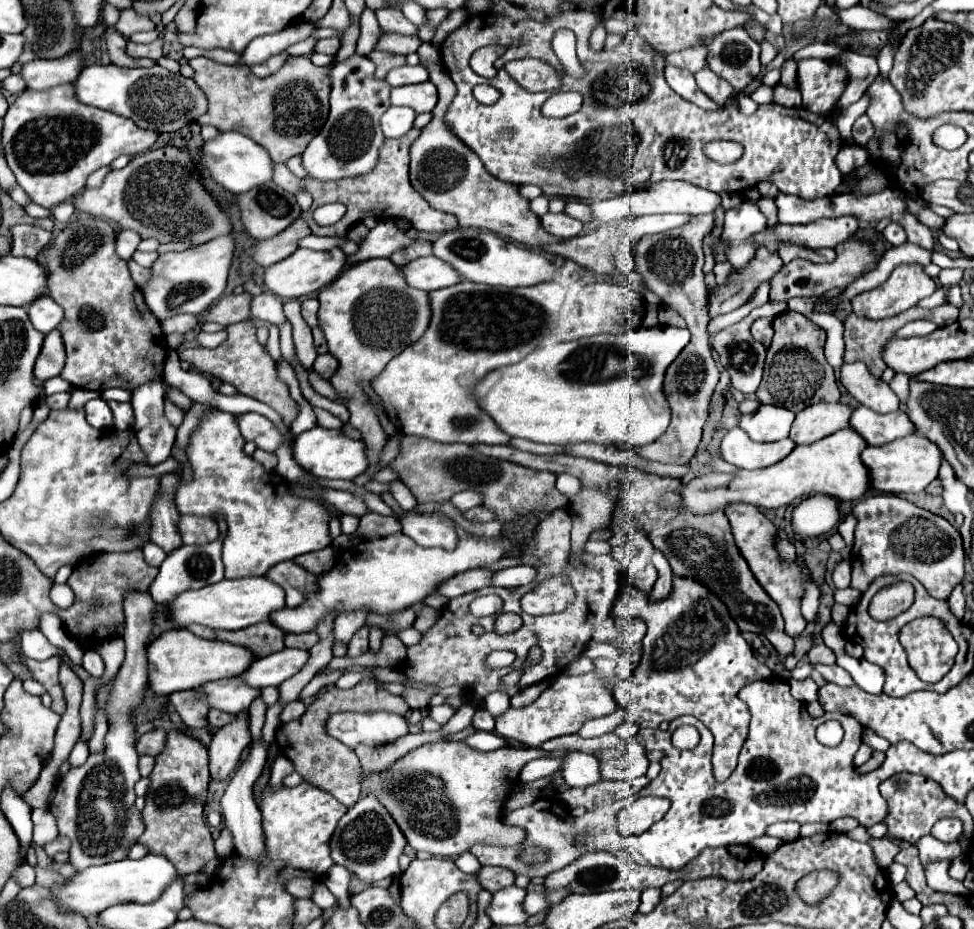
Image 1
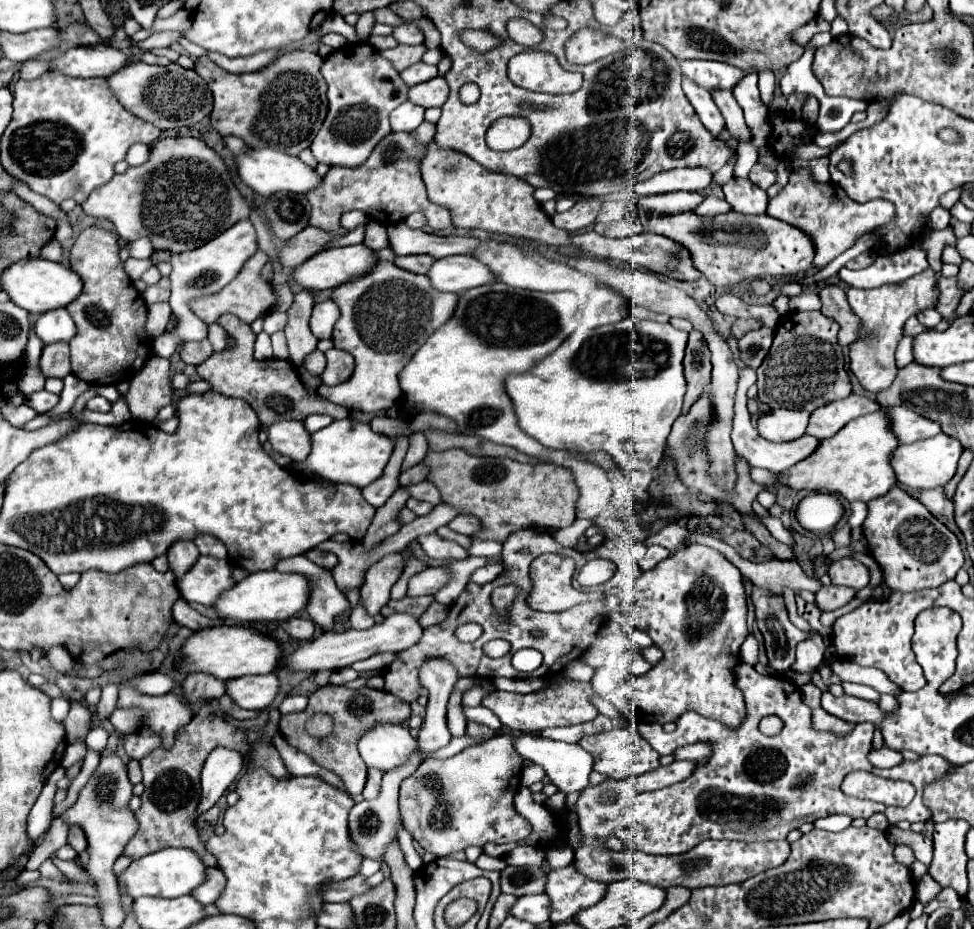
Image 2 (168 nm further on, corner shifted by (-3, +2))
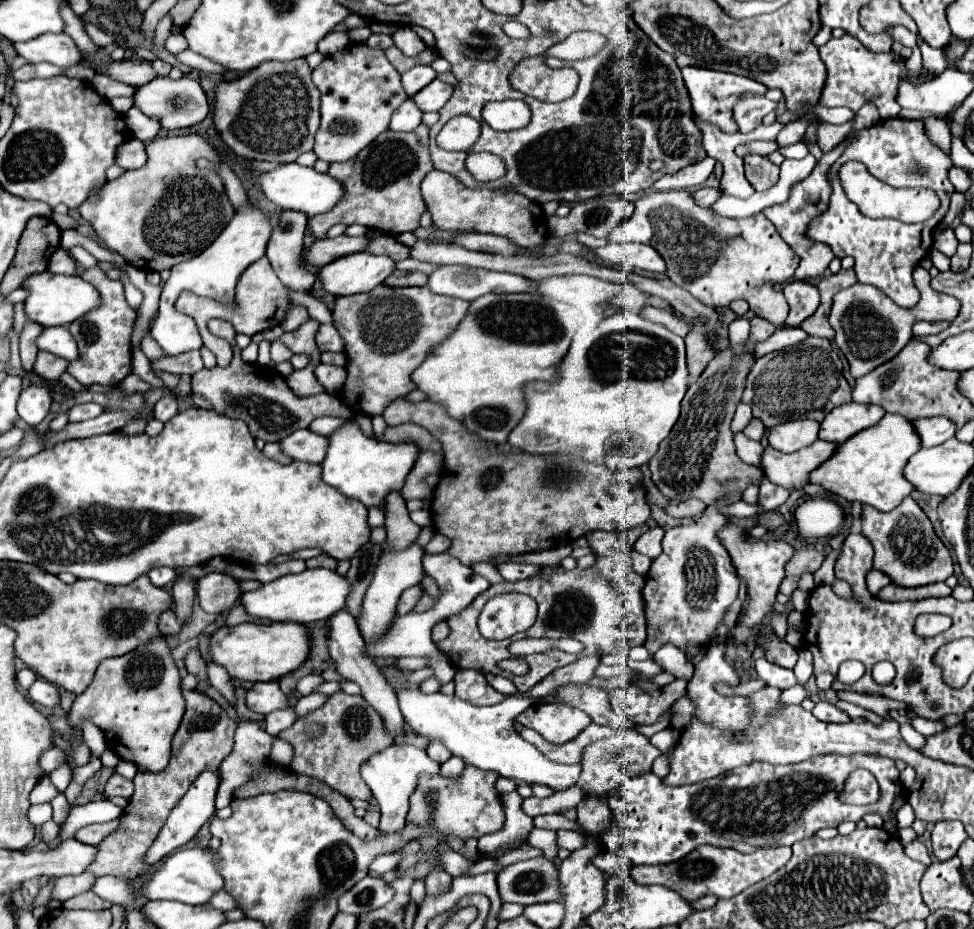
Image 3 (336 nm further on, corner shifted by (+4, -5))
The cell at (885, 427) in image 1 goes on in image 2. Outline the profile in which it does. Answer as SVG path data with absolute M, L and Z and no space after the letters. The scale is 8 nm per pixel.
M882 407L890 413L892 419L892 429L898 433L902 443L916 443L928 437L934 437L942 433L942 427L936 421L930 421L912 409L906 407Z

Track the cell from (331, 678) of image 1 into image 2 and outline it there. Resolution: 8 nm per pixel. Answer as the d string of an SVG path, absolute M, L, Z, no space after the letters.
M380 653L380 655L374 655L374 657L364 659L364 661L360 661L360 663L354 663L352 667L354 667L356 671L366 671L366 669L386 669L396 657L398 657L398 655L394 655L394 653Z

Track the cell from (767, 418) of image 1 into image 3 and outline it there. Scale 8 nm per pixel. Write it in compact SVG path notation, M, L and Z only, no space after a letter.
M793 420L785 424L777 424L775 428L767 430L767 442L769 446L783 450L783 452L795 452L801 450L817 440L819 422L815 420Z

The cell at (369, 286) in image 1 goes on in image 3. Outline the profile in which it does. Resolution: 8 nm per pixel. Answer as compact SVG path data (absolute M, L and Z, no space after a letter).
M381 284L365 294L335 298L333 324L345 342L347 380L341 398L359 414L379 416L399 396L415 390L411 372L427 352L445 340L465 318L467 300L433 294L425 286L391 288Z

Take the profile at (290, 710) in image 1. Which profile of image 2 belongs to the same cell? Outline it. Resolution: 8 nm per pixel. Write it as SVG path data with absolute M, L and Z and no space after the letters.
M288 695L288 697L282 701L282 705L278 707L278 711L280 711L282 715L286 715L286 713L302 711L302 709L306 709L306 705L308 705L308 697L304 697L304 695Z

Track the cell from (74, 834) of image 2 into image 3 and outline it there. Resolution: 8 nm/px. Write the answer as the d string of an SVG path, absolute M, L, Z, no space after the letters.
M113 820L113 822L105 822L105 824L89 824L89 826L83 826L81 830L75 832L75 838L83 844L91 844L91 846L97 846L109 832L113 832L117 828L119 820Z

